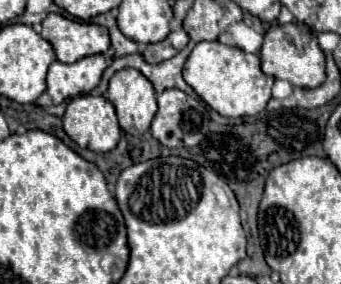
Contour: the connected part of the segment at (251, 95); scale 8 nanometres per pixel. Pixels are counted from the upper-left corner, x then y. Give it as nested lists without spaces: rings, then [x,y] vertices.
[[[216,40],[196,44],[184,64],[184,80],[212,110],[228,118],[254,116],[262,112],[272,98],[270,90],[274,84],[274,78],[260,70],[260,58],[256,54],[248,54]]]

